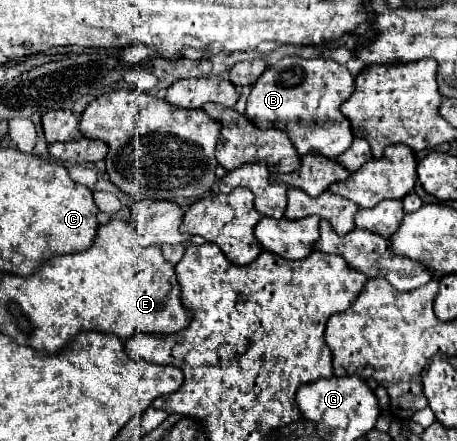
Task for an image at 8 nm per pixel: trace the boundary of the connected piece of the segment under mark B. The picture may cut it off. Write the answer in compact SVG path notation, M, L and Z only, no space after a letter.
M285 57L271 65L253 85L247 99L247 117L259 129L287 131L299 155L323 153L325 157L339 157L353 143L353 129L341 113L343 101L355 91L355 81L349 69L331 59L299 59Z

